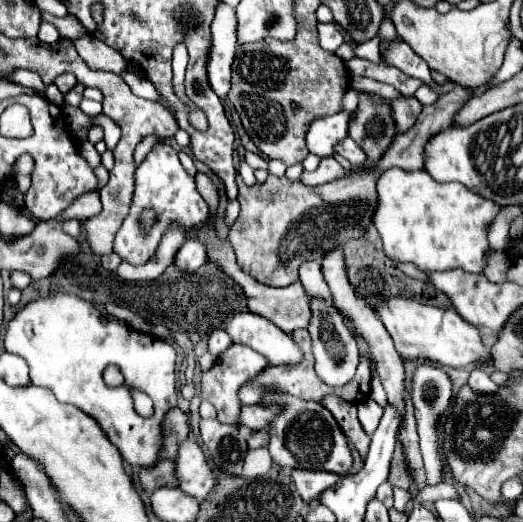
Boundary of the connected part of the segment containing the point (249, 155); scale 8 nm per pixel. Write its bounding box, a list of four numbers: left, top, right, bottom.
[246,152,268,170]

